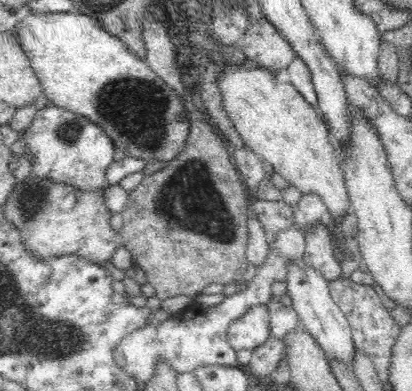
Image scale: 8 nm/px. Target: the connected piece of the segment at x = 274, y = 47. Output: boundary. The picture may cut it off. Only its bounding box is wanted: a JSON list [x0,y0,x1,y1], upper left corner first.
[242,18,296,72]

